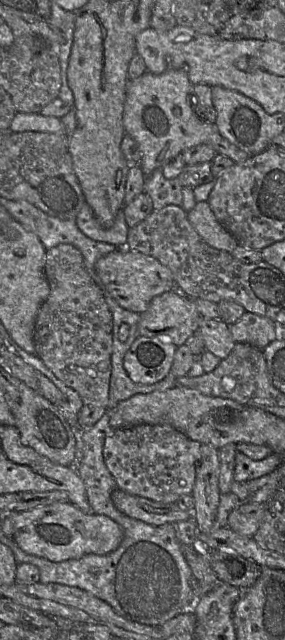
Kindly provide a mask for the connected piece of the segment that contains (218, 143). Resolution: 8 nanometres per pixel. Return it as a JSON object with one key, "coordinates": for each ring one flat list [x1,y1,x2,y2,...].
{"coordinates":[[171,69,161,74,146,72,129,80,123,107,123,127,139,145,141,160,138,166,145,176,185,149,200,144,210,145,235,163,244,162,251,156,223,138,214,124,196,114,192,107,192,89,193,84,184,69]]}

